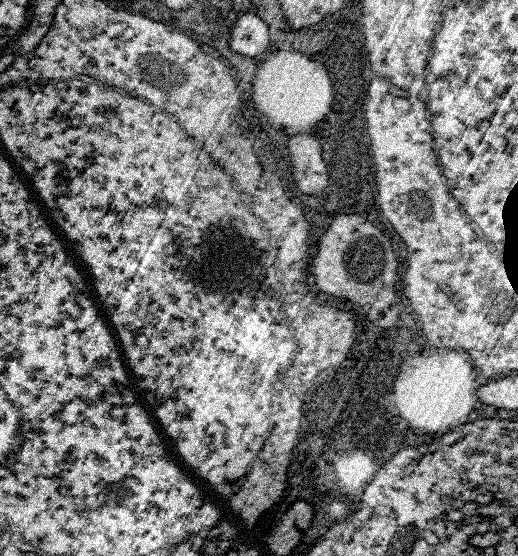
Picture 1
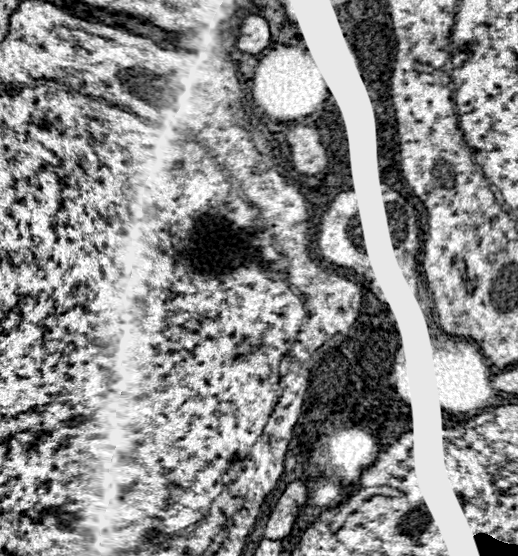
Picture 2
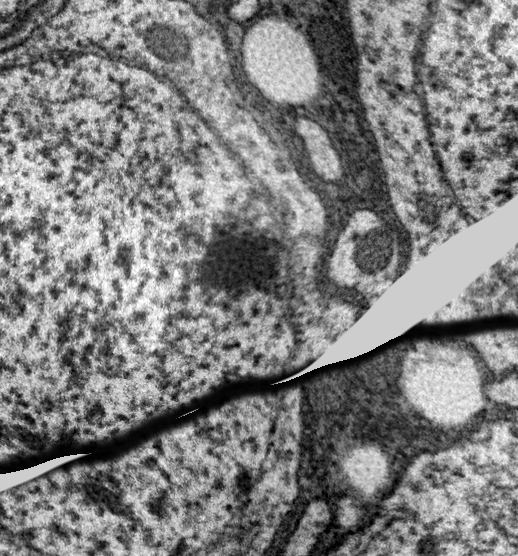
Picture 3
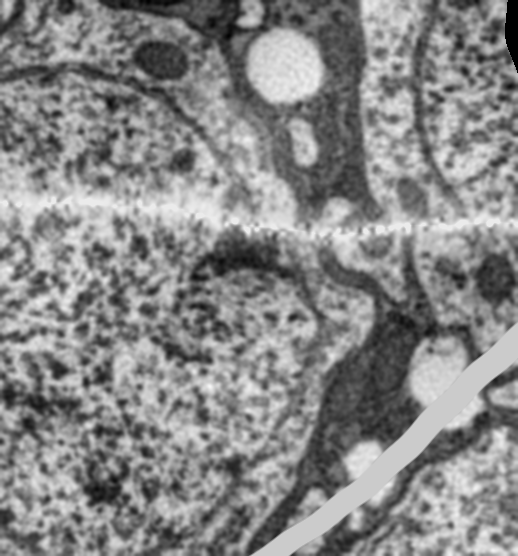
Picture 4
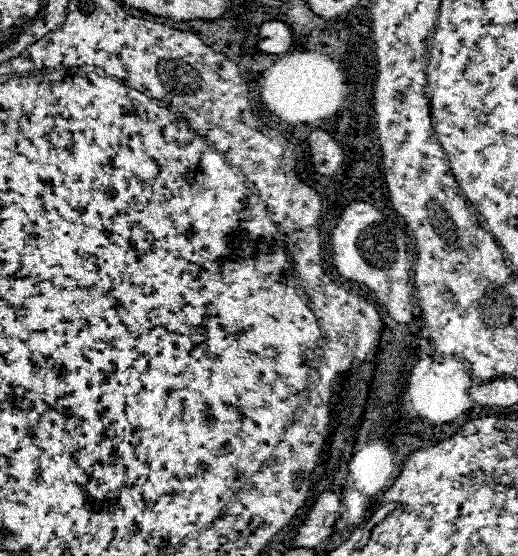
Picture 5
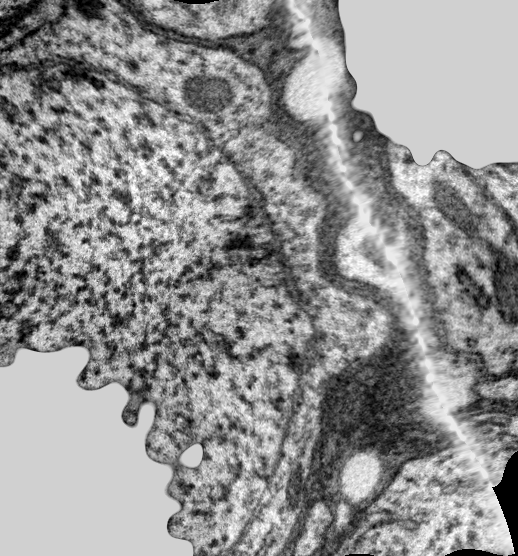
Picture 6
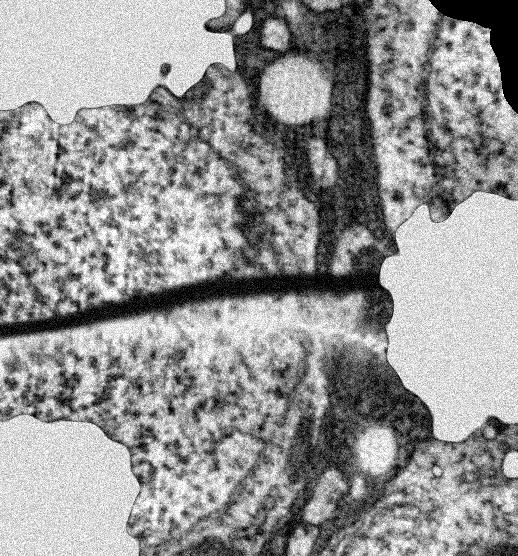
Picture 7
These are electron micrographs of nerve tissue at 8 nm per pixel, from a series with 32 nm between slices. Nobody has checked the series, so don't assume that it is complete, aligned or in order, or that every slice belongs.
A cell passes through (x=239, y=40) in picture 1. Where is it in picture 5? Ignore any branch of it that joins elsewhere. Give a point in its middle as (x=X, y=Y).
(x=276, y=36)

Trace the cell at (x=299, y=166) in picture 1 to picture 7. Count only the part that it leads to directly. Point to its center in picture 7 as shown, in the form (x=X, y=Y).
(x=324, y=168)

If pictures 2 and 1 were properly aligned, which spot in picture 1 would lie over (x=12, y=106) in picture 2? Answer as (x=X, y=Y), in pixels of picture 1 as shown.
(x=41, y=100)

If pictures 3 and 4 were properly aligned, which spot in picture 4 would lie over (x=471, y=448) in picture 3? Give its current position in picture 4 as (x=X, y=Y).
(x=470, y=454)

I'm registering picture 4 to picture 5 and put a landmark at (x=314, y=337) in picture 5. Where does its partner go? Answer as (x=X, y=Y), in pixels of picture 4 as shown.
(x=313, y=332)

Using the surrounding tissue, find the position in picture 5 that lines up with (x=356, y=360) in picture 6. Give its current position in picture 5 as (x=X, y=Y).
(x=356, y=358)

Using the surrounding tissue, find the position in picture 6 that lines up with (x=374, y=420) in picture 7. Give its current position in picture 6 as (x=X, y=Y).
(x=363, y=447)

